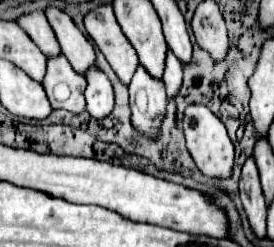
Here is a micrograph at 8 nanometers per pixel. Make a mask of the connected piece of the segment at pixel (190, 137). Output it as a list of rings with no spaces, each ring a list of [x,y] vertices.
[[[190,105],[184,115],[184,133],[186,133],[186,145],[188,151],[198,167],[198,171],[206,177],[214,179],[228,179],[232,177],[234,169],[234,145],[226,133],[224,123],[204,105]]]

